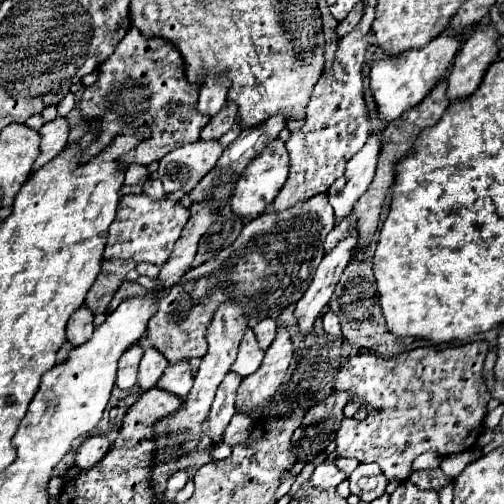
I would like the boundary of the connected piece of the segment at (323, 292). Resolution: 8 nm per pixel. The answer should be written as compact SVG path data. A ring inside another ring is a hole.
M352 228L338 244L336 248L326 254L314 274L314 280L310 284L310 288L304 292L304 296L298 300L296 304L296 318L298 318L298 326L302 332L310 332L314 326L314 320L318 318L318 314L322 312L322 308L328 304L334 286L340 280L342 270L348 266L354 250L358 244L358 230Z

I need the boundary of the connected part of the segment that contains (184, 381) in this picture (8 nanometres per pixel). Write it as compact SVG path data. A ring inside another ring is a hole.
M188 362L170 364L168 370L162 374L160 382L156 382L156 386L178 396L180 400L186 400L190 388L192 388L192 372L190 372Z

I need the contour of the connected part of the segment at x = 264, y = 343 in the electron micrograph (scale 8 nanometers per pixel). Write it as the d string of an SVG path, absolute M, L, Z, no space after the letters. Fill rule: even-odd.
M262 318L262 320L258 320L256 324L254 324L254 334L256 334L256 340L258 340L258 344L260 344L260 348L262 350L268 350L268 346L274 342L274 338L276 338L276 330L278 330L278 326L276 326L276 320L274 318Z

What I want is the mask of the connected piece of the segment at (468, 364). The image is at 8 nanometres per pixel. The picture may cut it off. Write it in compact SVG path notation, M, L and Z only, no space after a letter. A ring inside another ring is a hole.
M484 340L456 344L456 346L424 346L392 358L380 358L372 354L358 354L346 362L338 372L334 390L350 390L356 394L354 400L364 400L368 406L368 418L356 422L354 418L342 420L342 426L336 434L336 452L346 458L356 458L360 462L380 464L388 480L400 478L406 480L412 468L412 462L424 454L434 452L438 456L450 456L472 448L484 428L486 406L490 402L488 388L482 378L482 366L488 354L488 344Z

